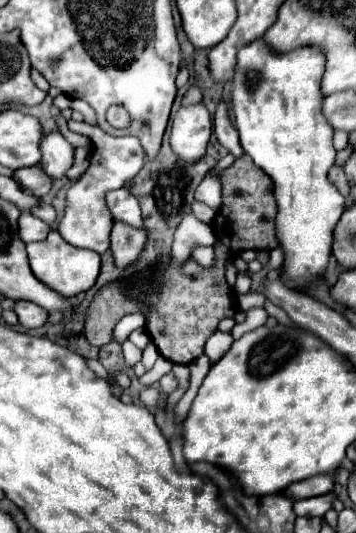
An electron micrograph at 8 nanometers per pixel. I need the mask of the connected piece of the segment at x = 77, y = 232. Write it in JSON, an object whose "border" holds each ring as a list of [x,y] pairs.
{"border":[[[68,120],[68,128],[92,140],[92,154],[90,154],[88,170],[68,190],[66,216],[58,224],[58,232],[68,244],[74,244],[76,248],[88,248],[102,254],[110,248],[110,230],[114,224],[112,214],[106,208],[104,194],[122,188],[128,180],[132,180],[142,168],[146,154],[136,136],[120,136],[120,138],[110,136],[98,126],[90,126],[86,122],[74,122],[74,120]]]}

